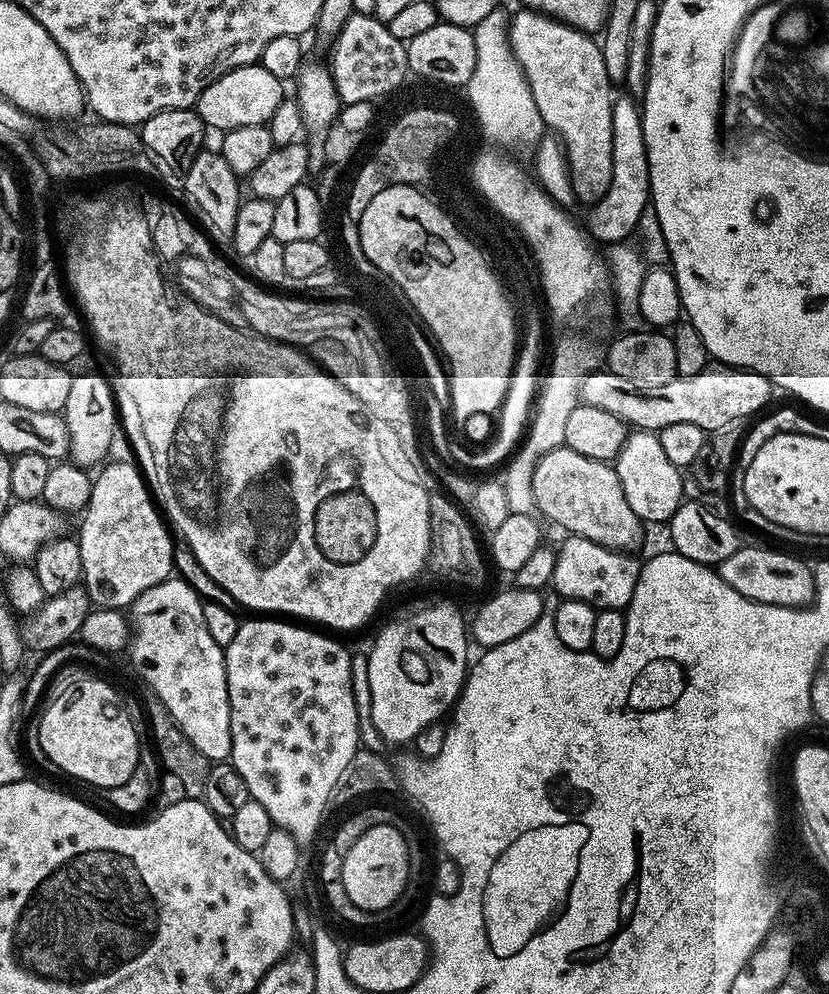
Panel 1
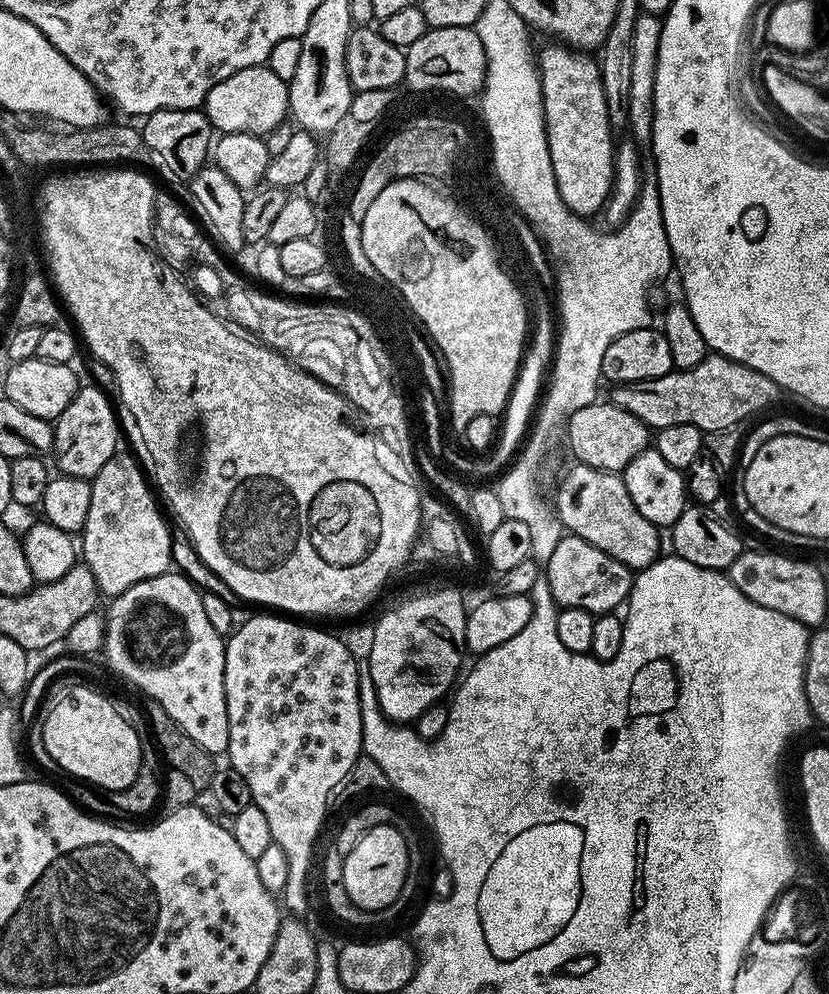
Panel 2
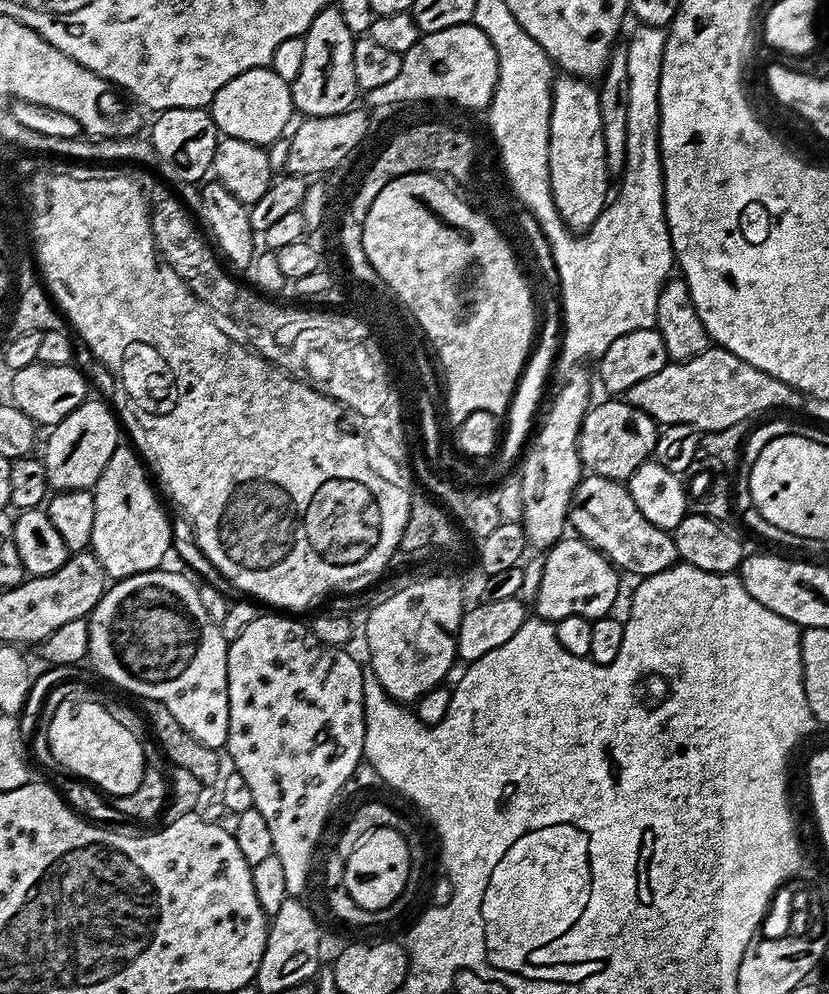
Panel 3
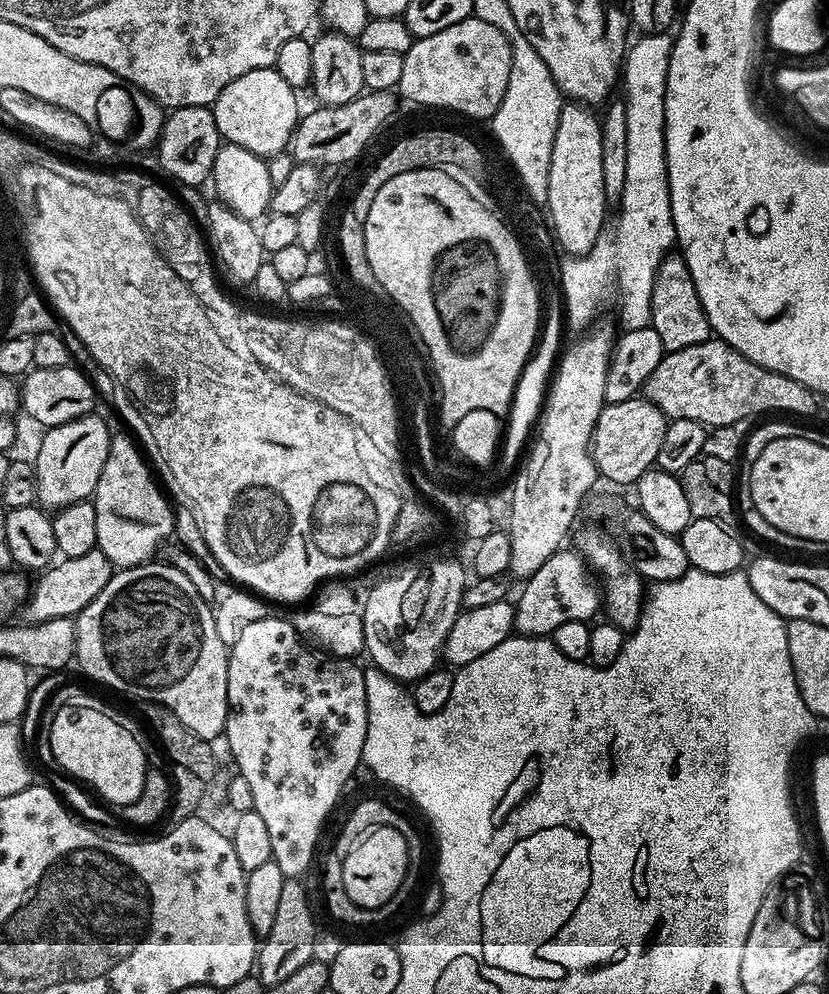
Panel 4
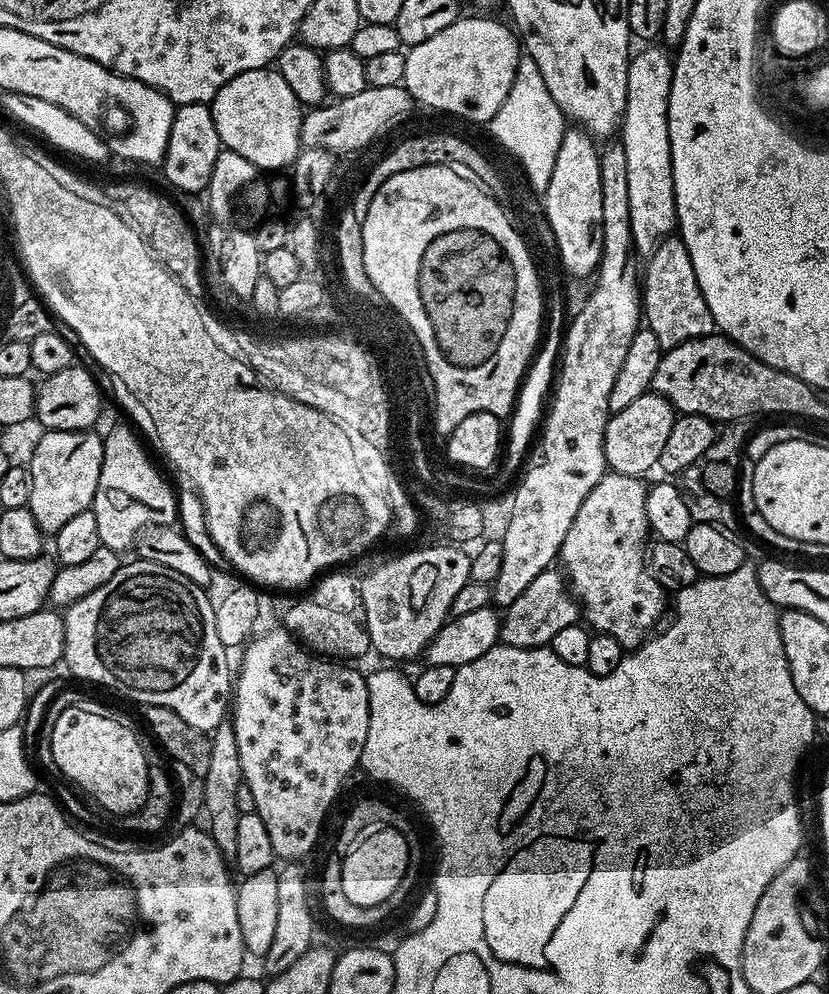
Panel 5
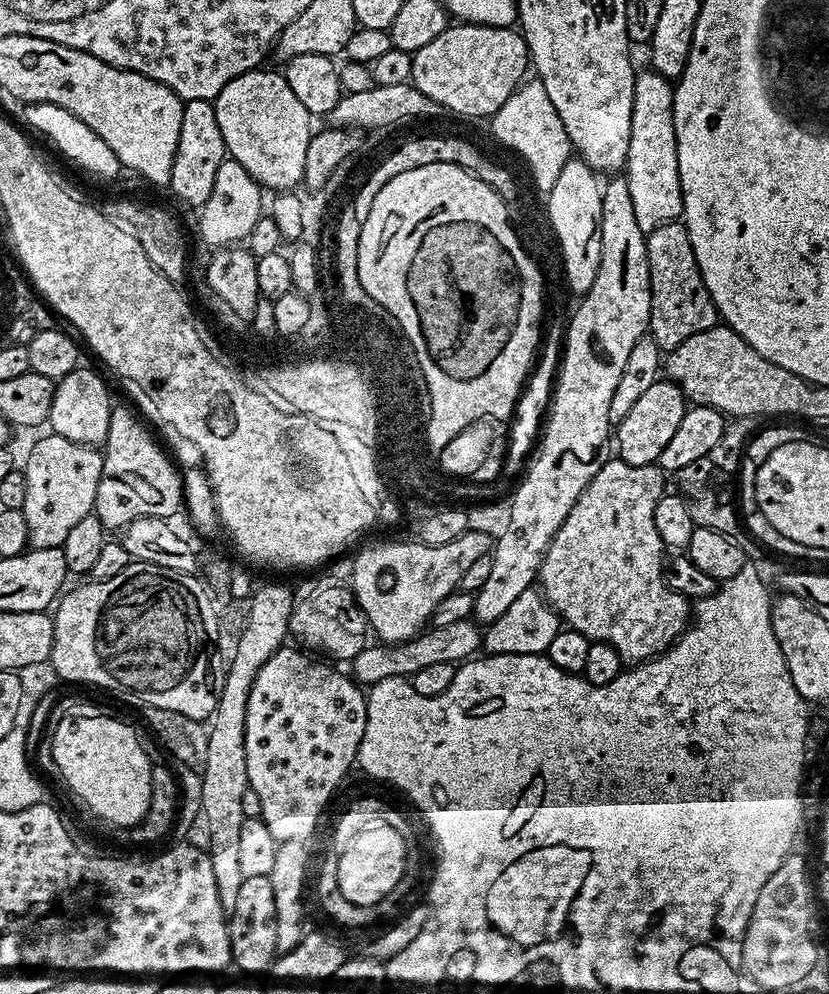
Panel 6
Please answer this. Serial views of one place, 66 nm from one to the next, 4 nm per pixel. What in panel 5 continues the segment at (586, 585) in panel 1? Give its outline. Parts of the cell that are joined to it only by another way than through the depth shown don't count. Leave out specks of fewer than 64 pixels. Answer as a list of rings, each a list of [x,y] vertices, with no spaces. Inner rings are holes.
[[[555,567],[547,568],[514,602],[509,604],[500,621],[500,640],[519,648],[543,648],[551,645],[554,634],[581,619],[580,605],[570,591],[570,585],[563,573]]]

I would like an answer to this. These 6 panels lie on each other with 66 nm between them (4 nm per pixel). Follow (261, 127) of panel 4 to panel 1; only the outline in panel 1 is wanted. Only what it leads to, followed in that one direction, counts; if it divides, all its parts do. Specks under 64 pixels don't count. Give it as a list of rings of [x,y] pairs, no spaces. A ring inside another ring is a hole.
[[[247,64],[241,68],[230,70],[222,74],[196,100],[194,111],[199,114],[201,120],[209,129],[220,128],[227,130],[238,126],[267,125],[279,104],[286,99],[285,85],[270,70],[266,70],[259,64]]]

